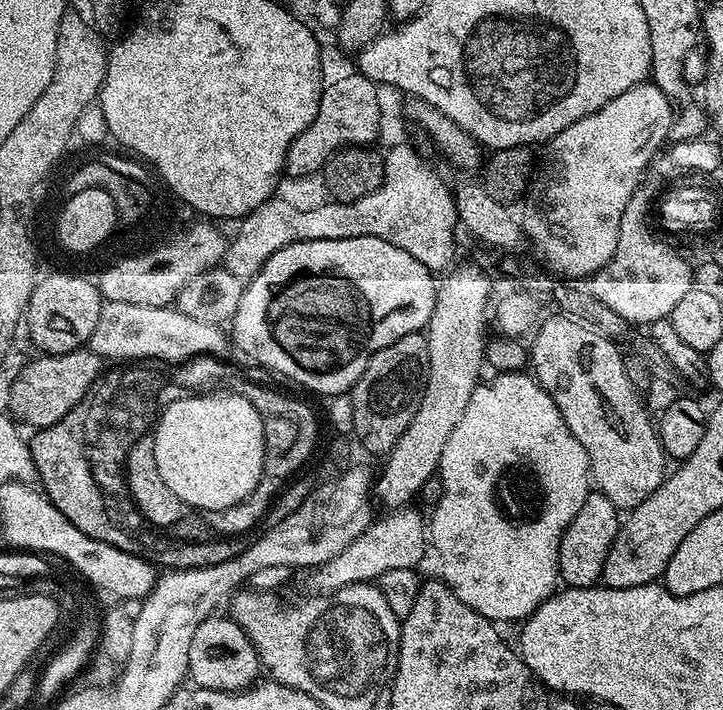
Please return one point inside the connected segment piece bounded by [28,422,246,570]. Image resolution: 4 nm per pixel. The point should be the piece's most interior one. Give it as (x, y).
(58, 451)

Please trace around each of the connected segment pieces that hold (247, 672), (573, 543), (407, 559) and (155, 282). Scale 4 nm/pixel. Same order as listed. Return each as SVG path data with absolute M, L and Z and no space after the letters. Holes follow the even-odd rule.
M213 614L203 618L196 629L187 659L188 676L195 687L219 692L243 691L259 679L258 672L262 670L260 657L236 621L230 616L220 615Z
M599 490L589 491L586 502L574 514L574 522L566 526L560 543L558 562L560 563L560 580L570 588L590 588L601 583L604 575L606 554L610 554L610 546L618 534L622 523L621 513Z
M405 506L389 511L388 516L373 519L368 525L368 529L338 558L330 558L330 562L320 564L318 567L311 569L308 584L312 587L311 591L316 594L327 594L337 592L347 584L363 584L365 582L376 582L386 570L402 570L403 568L416 568L419 560L424 556L424 544L426 548L426 516L424 516L419 507Z
M197 219L197 224L189 226L176 237L160 242L152 255L143 259L128 260L112 271L101 271L98 287L105 301L132 302L138 306L169 307L175 305L176 295L194 274L202 274L208 268L215 268L223 261L228 249L229 237L211 219ZM213 224L213 225L212 225Z

